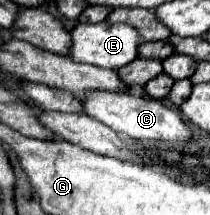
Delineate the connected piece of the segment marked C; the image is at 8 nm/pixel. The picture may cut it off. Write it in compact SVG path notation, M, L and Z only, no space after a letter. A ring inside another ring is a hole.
M88 91L82 95L82 105L88 117L98 119L116 133L124 133L136 141L164 141L164 143L184 145L194 137L194 131L182 119L180 111L162 105L158 99L148 99L144 95L134 95L134 93L118 95L108 91Z

